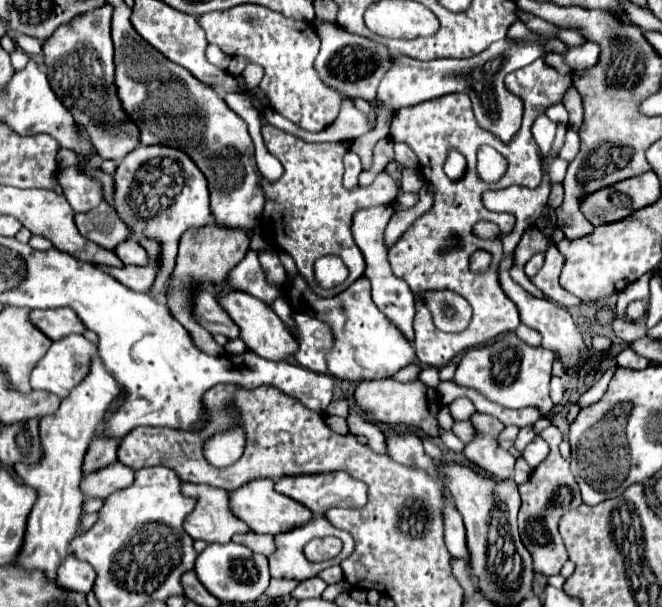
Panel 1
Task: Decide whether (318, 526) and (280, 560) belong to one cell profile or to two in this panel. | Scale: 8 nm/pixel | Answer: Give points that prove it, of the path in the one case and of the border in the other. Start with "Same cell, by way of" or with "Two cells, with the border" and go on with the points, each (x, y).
Same cell, by way of (289, 555)

